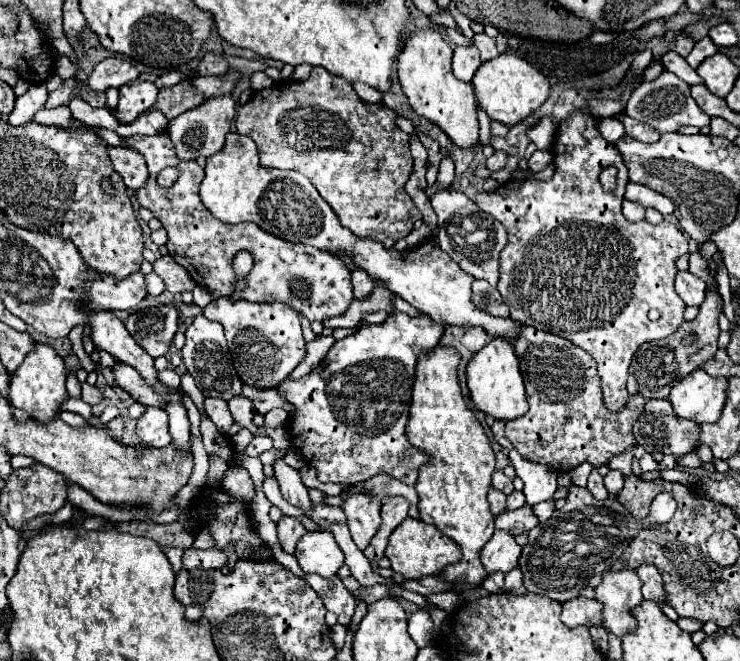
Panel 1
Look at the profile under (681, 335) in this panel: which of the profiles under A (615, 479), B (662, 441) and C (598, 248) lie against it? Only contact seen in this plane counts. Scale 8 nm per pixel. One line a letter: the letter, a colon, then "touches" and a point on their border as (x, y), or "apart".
A: apart
B: touches (656, 398)
C: touches (647, 342)

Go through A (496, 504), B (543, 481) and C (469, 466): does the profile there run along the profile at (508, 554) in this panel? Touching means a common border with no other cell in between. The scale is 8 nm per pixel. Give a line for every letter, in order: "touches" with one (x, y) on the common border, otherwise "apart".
A: apart
B: apart
C: touches (480, 551)

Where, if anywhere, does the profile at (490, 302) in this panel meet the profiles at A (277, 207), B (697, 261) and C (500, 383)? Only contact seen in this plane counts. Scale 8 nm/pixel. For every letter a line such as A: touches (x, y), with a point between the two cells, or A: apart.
A: touches (482, 309)
B: apart
C: apart

